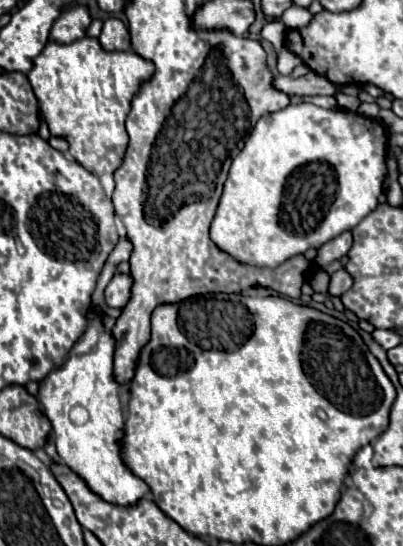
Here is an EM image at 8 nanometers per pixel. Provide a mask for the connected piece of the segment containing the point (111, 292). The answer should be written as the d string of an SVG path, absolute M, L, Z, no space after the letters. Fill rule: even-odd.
M116 273L104 291L104 301L110 307L124 307L130 299L130 289L132 289L132 277L128 273L126 275Z

